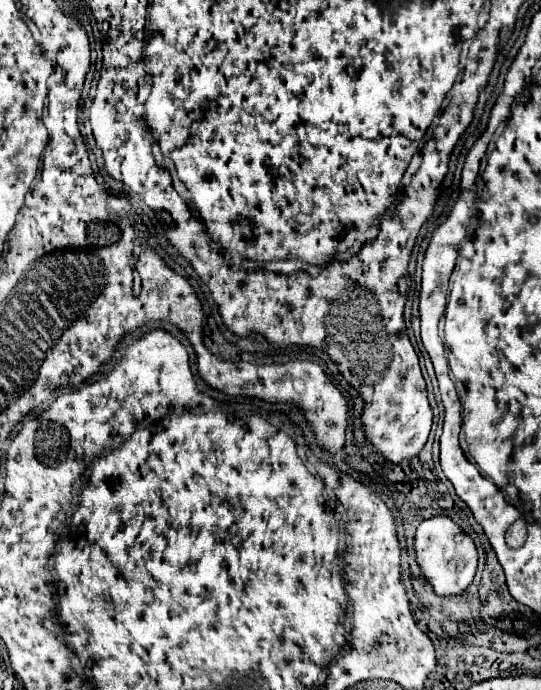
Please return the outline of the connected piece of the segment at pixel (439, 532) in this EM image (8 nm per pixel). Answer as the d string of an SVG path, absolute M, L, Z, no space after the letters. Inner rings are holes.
M446 515L424 519L416 529L416 561L438 595L460 595L472 583L478 563L474 541Z

